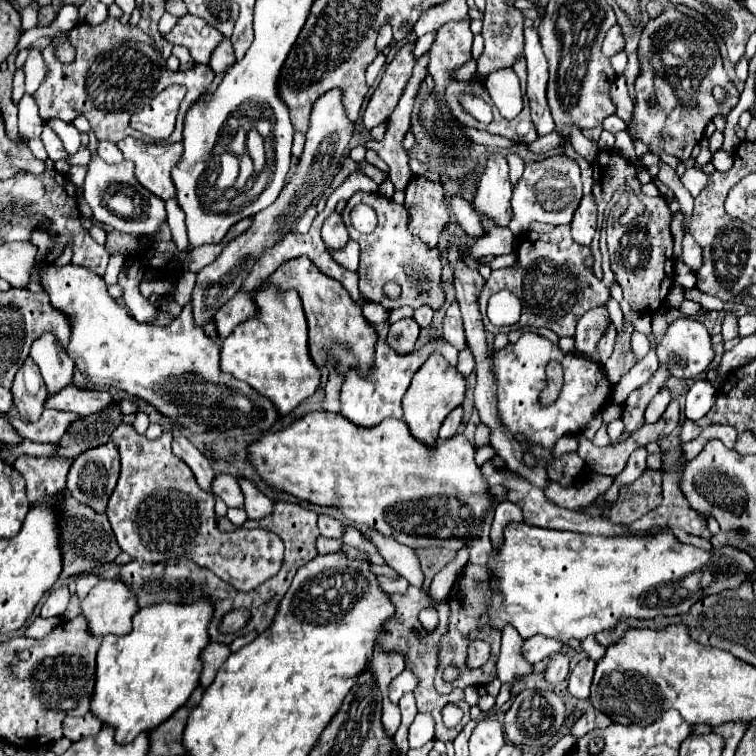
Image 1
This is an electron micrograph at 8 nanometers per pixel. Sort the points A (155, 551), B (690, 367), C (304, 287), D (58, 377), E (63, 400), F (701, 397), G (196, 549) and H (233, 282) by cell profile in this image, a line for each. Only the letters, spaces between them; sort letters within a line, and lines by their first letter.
A G
B
C
D
E
F
H

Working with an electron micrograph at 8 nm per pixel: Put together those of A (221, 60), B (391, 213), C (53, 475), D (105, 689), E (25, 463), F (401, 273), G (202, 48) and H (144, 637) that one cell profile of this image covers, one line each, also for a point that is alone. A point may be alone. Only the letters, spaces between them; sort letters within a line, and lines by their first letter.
A
B F
C E
D H
G

